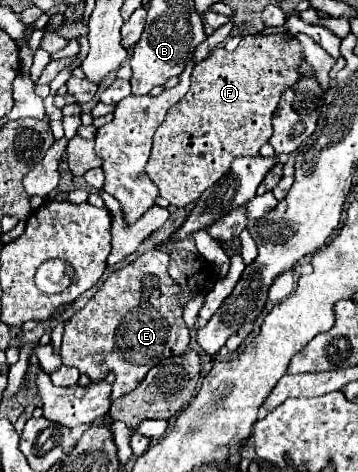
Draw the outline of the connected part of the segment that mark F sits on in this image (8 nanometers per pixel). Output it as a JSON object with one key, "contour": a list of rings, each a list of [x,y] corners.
{"contour":[[[282,34],[244,35],[232,53],[224,47],[216,47],[208,59],[194,65],[190,91],[168,111],[164,123],[154,133],[152,153],[146,163],[146,173],[158,185],[160,197],[176,207],[186,207],[196,201],[204,189],[222,179],[230,171],[234,159],[258,155],[260,147],[272,135],[270,117],[282,93],[300,77],[302,49],[296,49],[296,45],[296,39],[288,39]]]}

